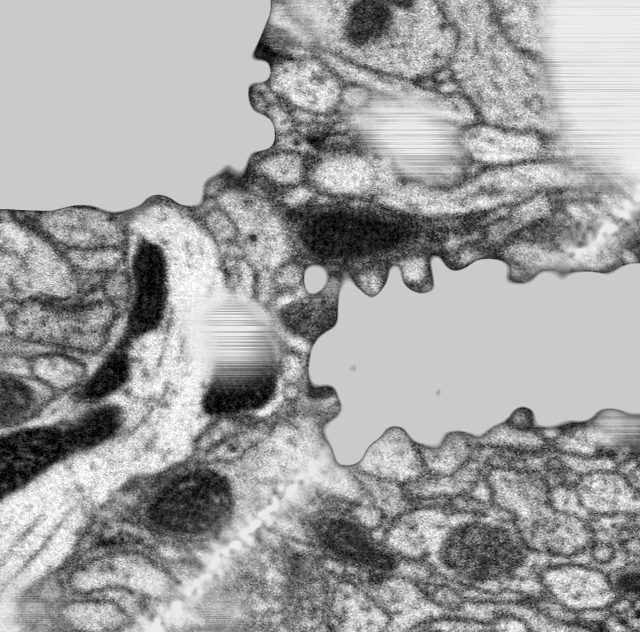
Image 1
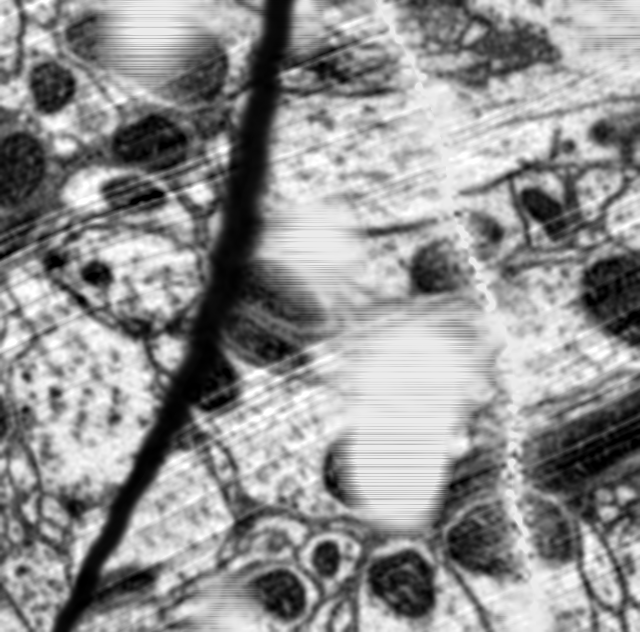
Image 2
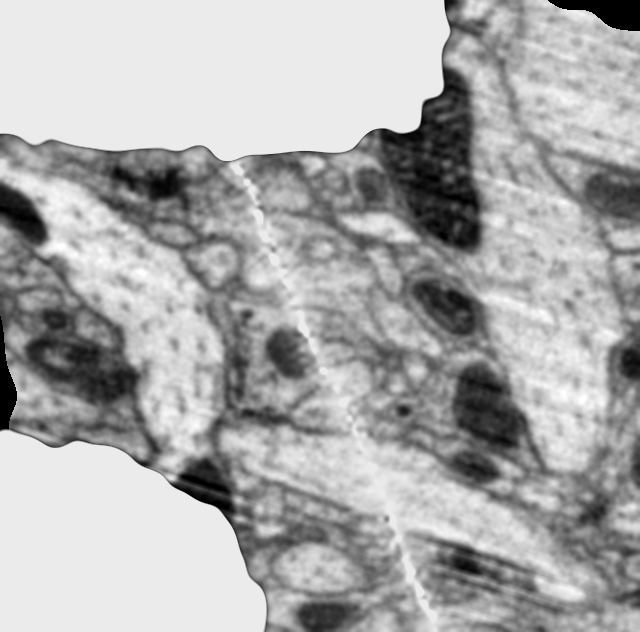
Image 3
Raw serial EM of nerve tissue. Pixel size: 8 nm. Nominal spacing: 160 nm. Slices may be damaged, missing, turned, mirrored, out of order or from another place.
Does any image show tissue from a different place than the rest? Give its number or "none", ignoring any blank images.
2

